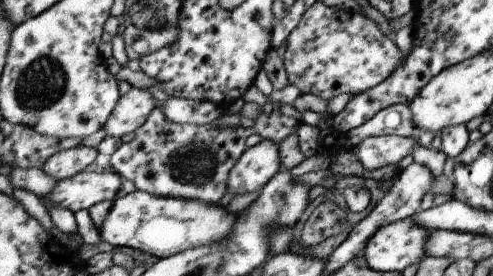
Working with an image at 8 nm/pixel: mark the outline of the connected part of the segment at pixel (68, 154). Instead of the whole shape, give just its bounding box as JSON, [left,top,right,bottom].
[42,146,100,179]

